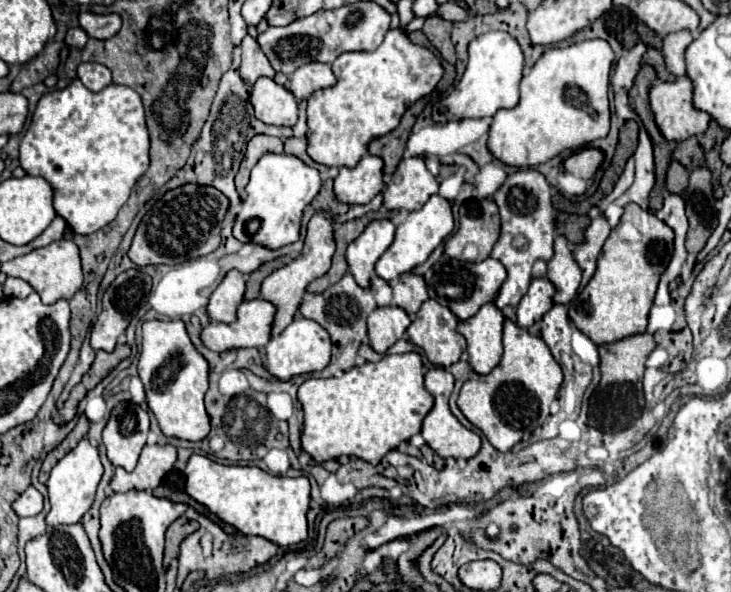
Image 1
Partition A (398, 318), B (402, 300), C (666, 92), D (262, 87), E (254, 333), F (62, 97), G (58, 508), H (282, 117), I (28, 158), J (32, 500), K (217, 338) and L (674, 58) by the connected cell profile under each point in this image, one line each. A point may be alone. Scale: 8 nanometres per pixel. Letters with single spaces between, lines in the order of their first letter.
A
B
C
D H
E K
F I
G
J
L

